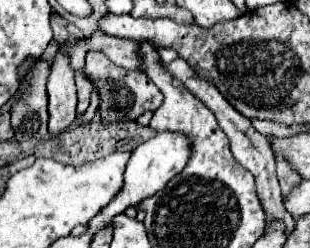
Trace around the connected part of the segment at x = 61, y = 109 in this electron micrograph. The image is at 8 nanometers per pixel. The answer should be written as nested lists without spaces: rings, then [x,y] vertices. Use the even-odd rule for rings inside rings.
[[[62,50],[56,52],[56,58],[50,66],[48,76],[48,132],[50,136],[60,134],[66,130],[72,120],[76,118],[76,84],[74,84],[74,70],[70,66],[68,56]]]

